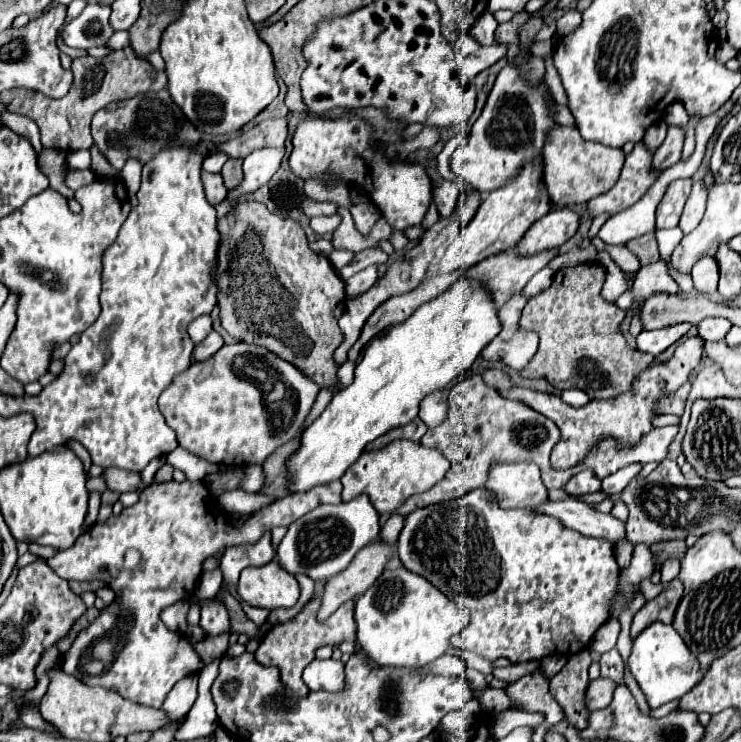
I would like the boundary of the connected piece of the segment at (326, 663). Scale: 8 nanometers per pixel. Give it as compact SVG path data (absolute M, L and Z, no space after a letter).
M314 658L304 668L304 682L310 690L340 690L344 686L344 664L340 660Z

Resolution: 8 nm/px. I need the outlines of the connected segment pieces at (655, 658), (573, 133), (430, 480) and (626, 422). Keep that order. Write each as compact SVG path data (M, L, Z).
M654 622L632 640L628 668L636 678L636 682L640 684L652 708L658 708L670 700L684 696L704 676L698 658L688 650L682 636L672 628L672 624L664 624L664 622Z
M554 126L554 134L548 138L542 158L544 158L544 184L554 206L582 206L588 198L604 194L614 186L624 164L624 152L620 148L610 148L600 142L588 142L580 136L578 128Z
M394 440L380 450L364 452L358 458L356 466L350 466L350 470L346 470L342 478L342 502L348 502L358 494L366 494L378 514L392 514L408 496L420 494L432 488L438 480L442 480L448 468L450 462L440 454L440 450L426 448L412 440Z
M700 334L686 338L684 342L678 344L678 348L670 360L666 360L662 364L652 364L646 370L646 374L640 374L640 378L636 378L636 384L632 384L632 390L628 390L608 402L590 400L588 406L572 408L572 406L564 404L558 396L528 390L528 388L504 390L502 394L508 394L508 398L520 398L522 402L528 402L528 406L534 406L534 410L538 410L540 414L550 418L560 428L560 440L552 448L550 462L552 462L554 470L568 470L568 468L574 468L580 462L584 462L584 458L592 452L592 448L598 446L604 438L614 438L616 442L620 442L626 448L636 446L642 440L642 436L646 436L654 428L652 420L656 416L660 416L656 412L660 398L672 394L674 390L678 390L682 384L686 384L690 380L692 370L696 370L702 360L704 344L706 344L706 340Z

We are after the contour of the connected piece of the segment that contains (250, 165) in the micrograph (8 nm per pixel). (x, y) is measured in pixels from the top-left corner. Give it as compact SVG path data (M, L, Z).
M264 148L254 150L250 156L244 158L244 180L228 190L228 200L238 200L238 196L248 196L270 182L274 172L280 168L284 156L284 148Z

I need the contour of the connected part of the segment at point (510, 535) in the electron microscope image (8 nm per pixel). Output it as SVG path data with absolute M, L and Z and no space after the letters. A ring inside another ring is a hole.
M476 488L462 498L410 512L398 536L398 556L404 568L424 576L452 602L470 610L470 626L452 638L454 648L470 650L488 660L504 656L510 662L584 650L608 618L620 574L612 542L578 534L546 514L504 510L488 488Z

